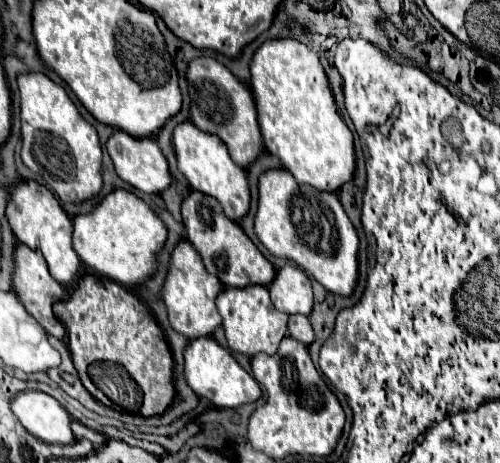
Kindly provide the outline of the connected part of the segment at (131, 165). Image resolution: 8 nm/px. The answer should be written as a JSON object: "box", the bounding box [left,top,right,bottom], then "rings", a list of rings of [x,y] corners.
{"box":[106,130,172,194],"rings":[[[118,130],[114,132],[108,142],[106,142],[106,150],[114,162],[114,168],[118,172],[118,176],[132,184],[134,188],[146,192],[146,194],[154,194],[154,192],[162,192],[170,186],[172,182],[172,176],[170,176],[170,170],[168,170],[168,160],[164,158],[160,146],[156,144],[154,138],[142,138],[142,140],[136,140],[132,138],[130,134]]]}

